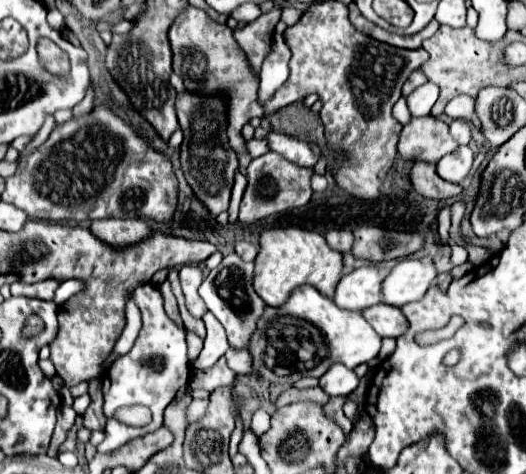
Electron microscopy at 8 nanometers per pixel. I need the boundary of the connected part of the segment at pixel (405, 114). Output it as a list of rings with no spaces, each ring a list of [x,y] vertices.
[[[400,97],[400,99],[396,101],[392,113],[394,113],[394,119],[396,119],[398,123],[402,123],[402,125],[406,125],[406,121],[410,121],[410,117],[412,117],[410,111],[408,111],[408,107],[406,107],[406,99],[404,99],[404,97]]]

